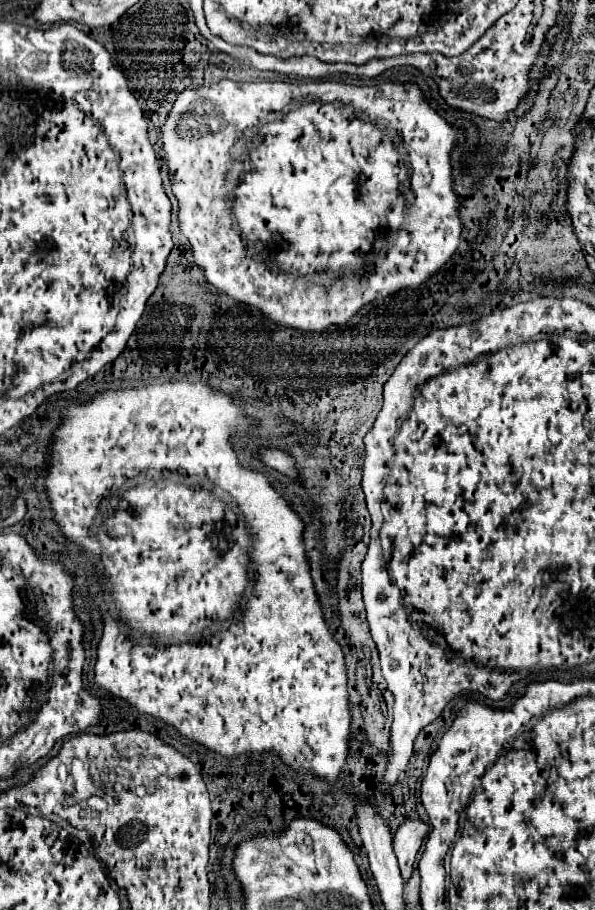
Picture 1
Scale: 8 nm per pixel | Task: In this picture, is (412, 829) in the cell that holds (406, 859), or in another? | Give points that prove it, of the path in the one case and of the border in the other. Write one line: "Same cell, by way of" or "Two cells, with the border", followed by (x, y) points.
Same cell, by way of (408, 844)

